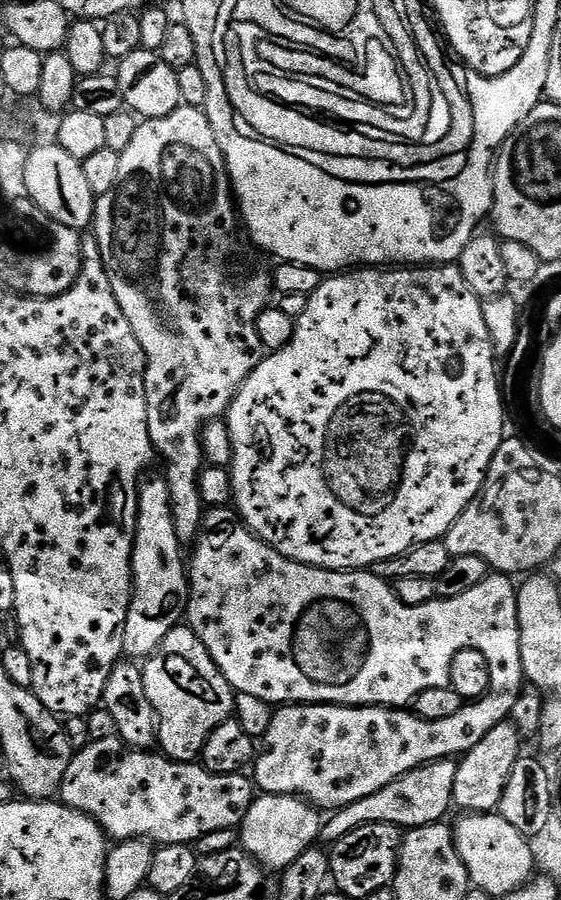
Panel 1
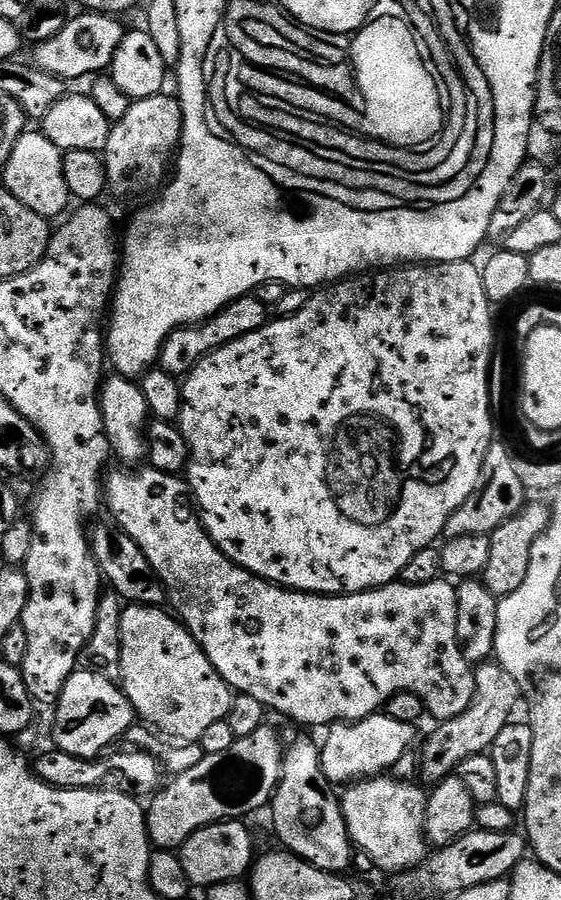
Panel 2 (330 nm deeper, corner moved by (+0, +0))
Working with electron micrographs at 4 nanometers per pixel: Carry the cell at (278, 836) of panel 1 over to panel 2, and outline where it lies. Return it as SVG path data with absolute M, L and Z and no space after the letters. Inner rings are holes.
M386 714L367 716L365 720L341 722L327 729L328 737L320 744L320 761L326 778L334 786L348 786L369 778L385 775L413 747L416 724L398 722Z

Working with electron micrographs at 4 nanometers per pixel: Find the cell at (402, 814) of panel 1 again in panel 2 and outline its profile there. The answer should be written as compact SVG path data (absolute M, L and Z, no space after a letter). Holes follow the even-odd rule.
M495 662L477 664L474 668L476 674L476 694L468 709L458 718L437 723L436 729L428 736L424 748L419 749L420 770L419 775L429 780L429 785L435 786L441 780L455 773L456 767L463 760L479 752L487 753L492 747L494 738L502 734L507 724L513 723L516 707L520 704L521 681L514 679L508 673L507 667Z

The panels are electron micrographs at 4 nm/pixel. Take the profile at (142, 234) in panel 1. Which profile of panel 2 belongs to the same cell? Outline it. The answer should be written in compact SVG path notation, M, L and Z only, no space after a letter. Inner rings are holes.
M168 95L135 101L130 110L126 110L126 118L113 123L110 138L102 153L108 187L113 193L116 191L120 196L144 196L165 183L184 131L184 115L179 99L175 95Z

